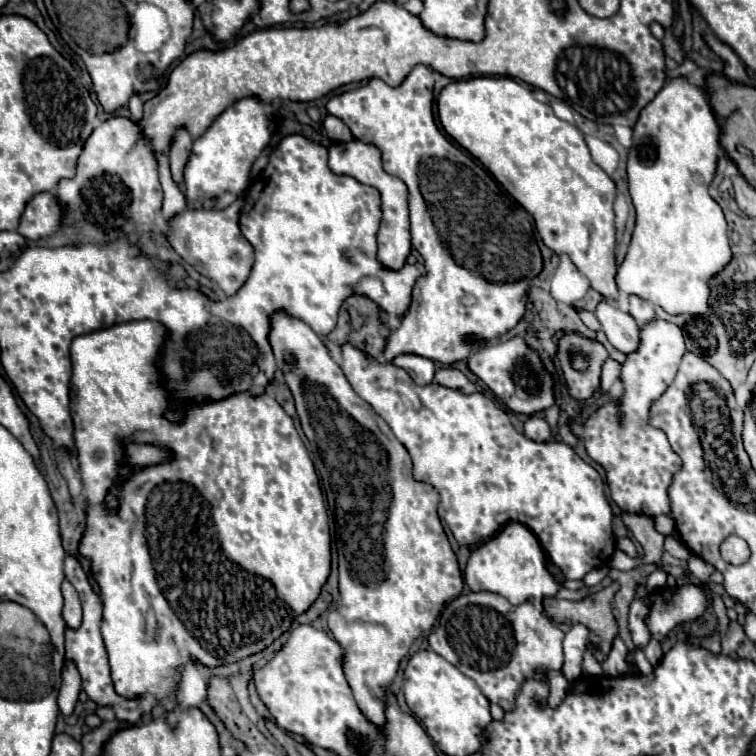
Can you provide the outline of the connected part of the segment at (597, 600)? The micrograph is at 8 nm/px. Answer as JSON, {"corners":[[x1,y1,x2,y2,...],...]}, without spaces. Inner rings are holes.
{"corners":[[618,582,578,602,544,598,544,610,554,622,564,622,564,624,578,622,584,624,590,632,594,632,600,638,600,644,594,646,594,658,596,662,602,662,612,648,614,636,618,634,618,624,614,620,610,606,610,596,616,594,616,590,618,590]]}

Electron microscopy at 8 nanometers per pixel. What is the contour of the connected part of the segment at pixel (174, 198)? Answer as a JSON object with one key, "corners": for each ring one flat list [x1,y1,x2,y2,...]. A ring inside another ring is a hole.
{"corners":[[158,156,158,168,160,168,160,184,162,184,162,190,164,190,162,216,164,216,164,220,170,222,176,214,182,214,188,206,186,206,184,194,178,190,178,186,174,184,174,180,170,176,170,166,168,166,166,156]]}

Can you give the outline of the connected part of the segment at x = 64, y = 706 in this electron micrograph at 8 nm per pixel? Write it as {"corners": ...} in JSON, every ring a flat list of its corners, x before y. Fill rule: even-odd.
{"corners":[[66,662,64,670,62,670,62,688,60,688,60,696,58,696,58,706,62,710,62,714,70,714,78,702,78,694,80,694,80,672,76,670,74,662]]}

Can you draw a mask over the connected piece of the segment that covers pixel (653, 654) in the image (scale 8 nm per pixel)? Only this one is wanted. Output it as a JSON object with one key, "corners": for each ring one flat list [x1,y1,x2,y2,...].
{"corners":[[650,638,650,642,644,648,644,652,646,652,646,658,650,660,652,666,656,666,660,662,660,658,662,658,662,646,660,646,660,642,656,638]]}

